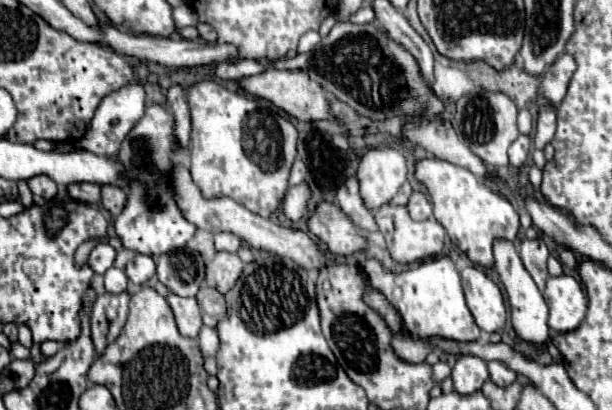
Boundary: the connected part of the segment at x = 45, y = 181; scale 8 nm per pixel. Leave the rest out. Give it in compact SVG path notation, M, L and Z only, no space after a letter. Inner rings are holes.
M35 176L35 178L29 178L27 182L33 192L35 204L45 204L45 202L53 200L57 194L57 184L49 176Z

